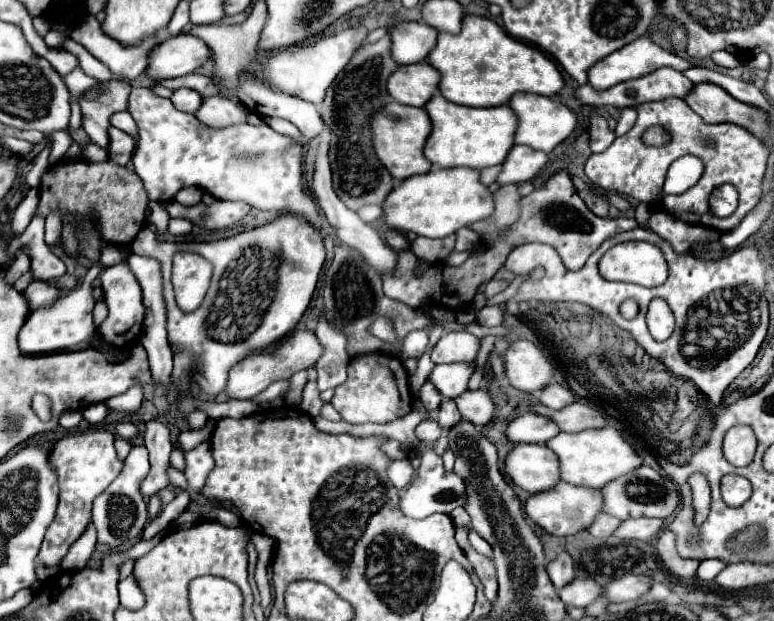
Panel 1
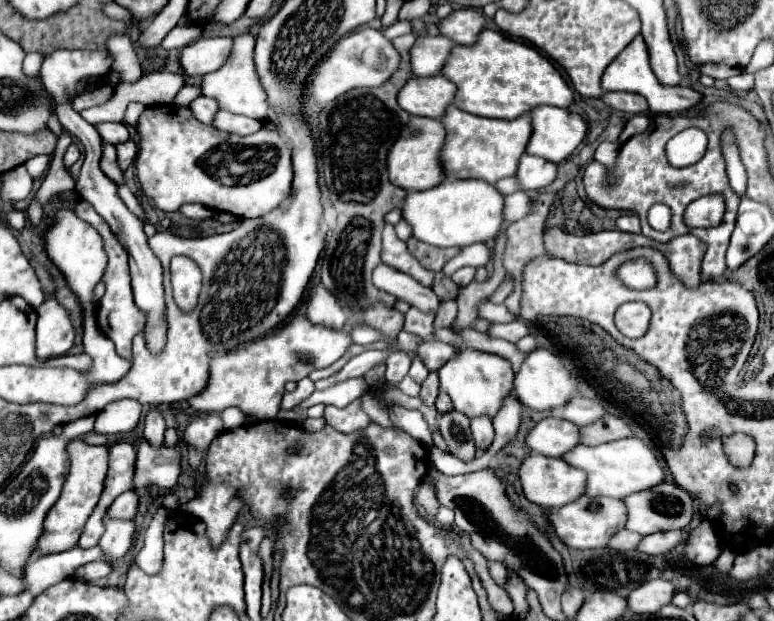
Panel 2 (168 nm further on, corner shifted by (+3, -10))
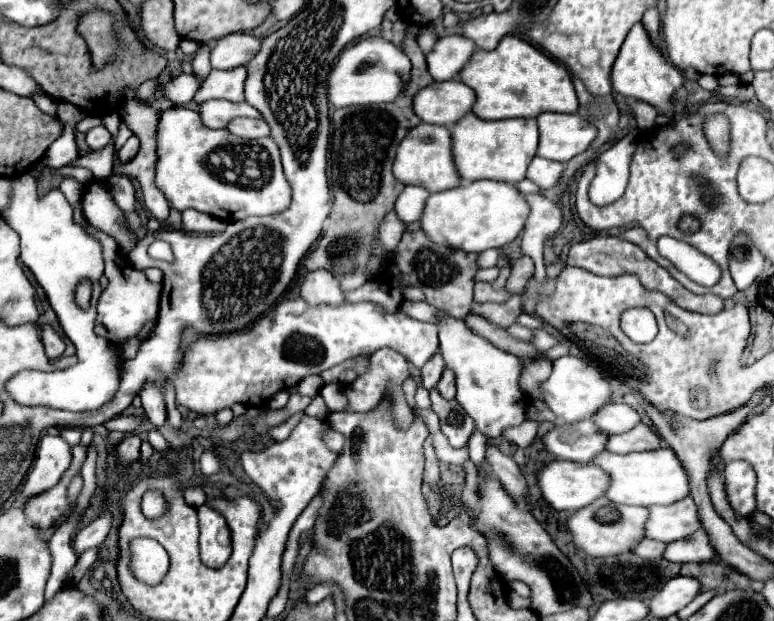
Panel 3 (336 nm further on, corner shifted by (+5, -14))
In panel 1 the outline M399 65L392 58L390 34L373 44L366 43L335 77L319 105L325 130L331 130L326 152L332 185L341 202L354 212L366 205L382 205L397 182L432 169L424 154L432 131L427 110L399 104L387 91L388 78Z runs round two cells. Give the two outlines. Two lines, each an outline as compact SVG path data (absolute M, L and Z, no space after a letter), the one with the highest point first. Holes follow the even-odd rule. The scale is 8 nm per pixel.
M390 34L373 44L366 43L353 55L348 66L335 77L319 105L325 130L331 130L331 142L326 152L332 170L332 185L341 202L354 212L366 205L382 205L397 185L397 181L381 164L374 150L372 118L381 108L394 102L387 91L387 81L399 65L392 58Z
M397 101L381 108L372 118L372 141L377 158L397 182L425 174L432 169L424 149L432 131L432 122L425 107L407 106Z

